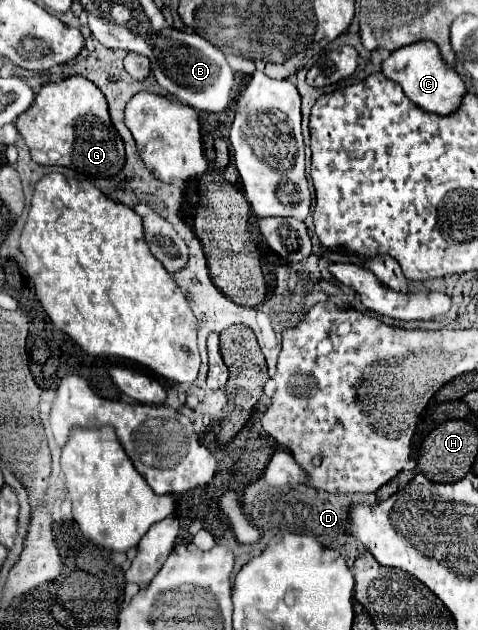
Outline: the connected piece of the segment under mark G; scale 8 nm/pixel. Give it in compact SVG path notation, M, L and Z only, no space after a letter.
M71 76L59 84L55 84L55 82L45 84L37 92L33 106L17 118L17 128L19 128L25 144L31 150L33 162L37 162L37 164L65 166L65 168L71 168L75 172L85 174L89 180L113 178L125 166L125 146L123 146L123 140L117 134L115 126L111 124L107 100L105 100L103 92L83 76Z

